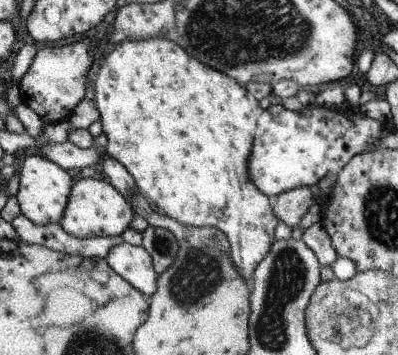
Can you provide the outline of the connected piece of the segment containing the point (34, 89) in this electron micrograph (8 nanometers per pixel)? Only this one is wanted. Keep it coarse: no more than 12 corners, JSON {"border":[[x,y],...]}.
{"border":[[90,39],[43,47],[20,81],[45,123],[85,98]]}

